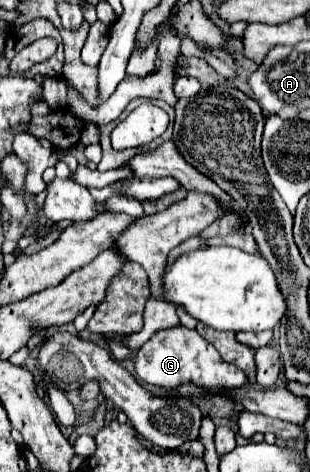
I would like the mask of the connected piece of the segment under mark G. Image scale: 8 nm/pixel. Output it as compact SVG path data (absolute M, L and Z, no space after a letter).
M183 324L155 332L133 356L137 376L143 384L159 386L165 390L177 390L183 384L201 388L243 388L247 386L247 374L237 366L223 362L219 352L197 330L189 330Z

